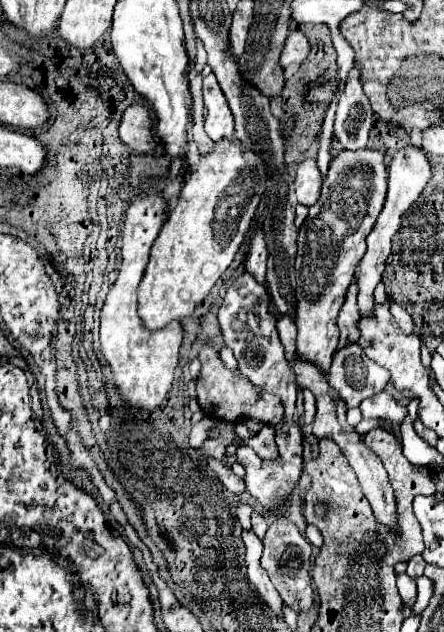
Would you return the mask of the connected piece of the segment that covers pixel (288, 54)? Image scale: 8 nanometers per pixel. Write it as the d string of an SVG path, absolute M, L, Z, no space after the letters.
M291 31L287 41L285 41L285 47L281 51L281 57L279 57L279 65L285 69L289 65L299 65L309 53L309 43L307 43L307 37L301 33L301 31Z

